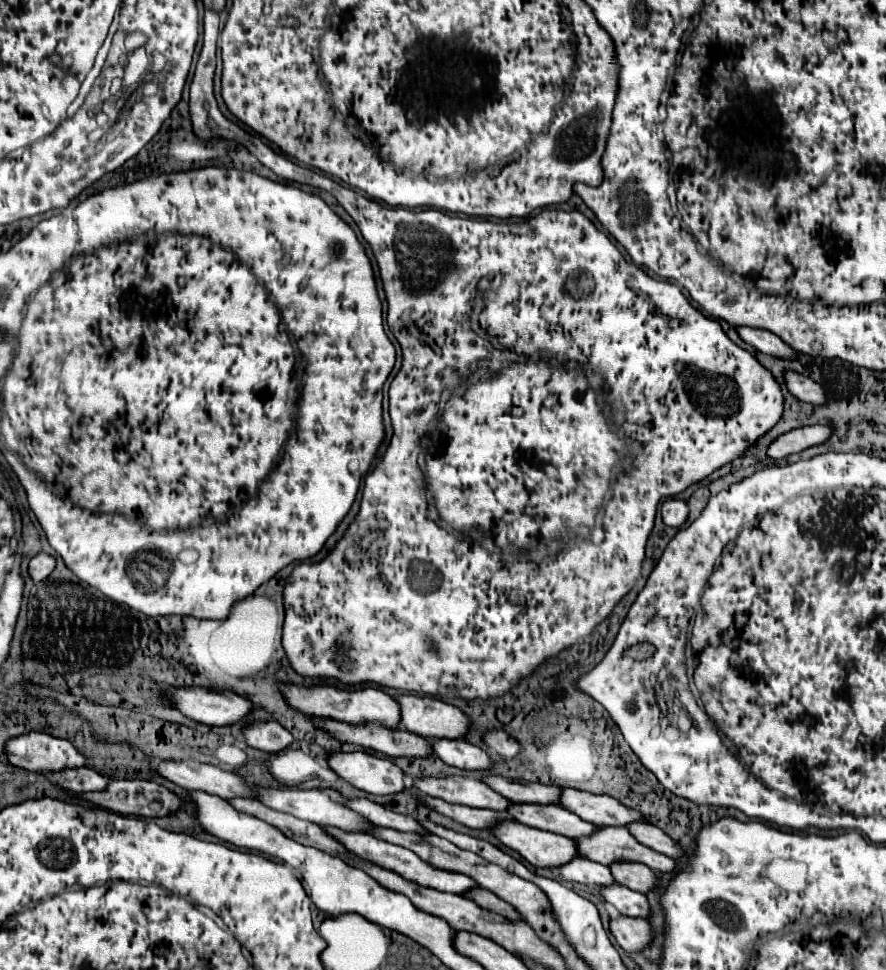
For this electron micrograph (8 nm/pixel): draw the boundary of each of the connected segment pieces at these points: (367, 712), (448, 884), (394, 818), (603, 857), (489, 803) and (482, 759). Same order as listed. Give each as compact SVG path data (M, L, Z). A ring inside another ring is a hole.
M284 683L282 685L282 693L286 697L286 701L304 711L304 713L312 713L316 717L326 717L326 719L336 719L336 721L342 721L342 723L348 723L348 725L364 725L364 723L380 723L388 729L400 729L400 705L394 697L386 695L384 691L380 689L372 689L372 687L366 687L366 689L354 689L354 691L348 691L348 689L336 689L336 687L326 687L326 685L318 685L318 687L312 687L312 689L306 689L306 687L298 687L298 685L288 685Z
M324 827L324 829L328 829L328 833L336 833L336 837L340 837L340 841L344 841L344 845L348 843L348 849L352 849L352 853L360 853L360 857L368 857L370 861L376 861L376 865L384 865L384 869L396 869L396 873L400 873L402 877L410 877L410 881L416 881L416 883L420 883L424 887L432 887L432 889L440 889L440 891L456 893L456 895L468 893L468 891L478 887L478 883L472 877L468 877L464 873L456 873L456 871L438 869L438 867L422 861L410 849L386 843L382 839L376 839L374 835L368 835L368 833L344 833L342 829L332 829L332 827Z
M324 791L328 793L334 801L340 801L352 809L356 809L358 813L362 813L364 817L370 817L370 821L378 827L390 827L390 829L396 829L396 831L404 831L404 833L418 833L418 835L430 835L428 829L424 829L416 819L412 817L406 817L406 815L398 815L370 799L346 799L342 797L338 791Z
M600 827L600 833L596 833L596 837L588 837L588 841L584 841L584 837L580 839L580 849L584 849L586 859L598 861L602 865L630 861L644 863L652 871L660 873L672 873L676 867L674 859L638 843L636 837L624 827Z
M444 777L444 779L416 779L414 787L418 787L424 795L444 799L446 803L458 803L466 807L484 807L494 811L504 811L512 805L510 799L502 797L494 789L490 789L484 781L474 777Z
M462 739L432 741L432 747L434 747L434 753L442 761L446 761L452 767L464 769L464 771L488 771L494 767L494 761L490 759L490 755L484 749L470 745Z

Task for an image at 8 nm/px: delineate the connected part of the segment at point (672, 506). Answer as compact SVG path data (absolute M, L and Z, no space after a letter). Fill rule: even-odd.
M668 499L662 503L662 519L668 527L682 527L688 519L688 505L678 499Z

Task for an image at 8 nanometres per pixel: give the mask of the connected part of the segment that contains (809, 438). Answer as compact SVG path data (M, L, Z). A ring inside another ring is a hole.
M810 425L810 427L792 429L770 445L768 457L774 461L780 461L792 453L800 453L812 445L820 445L828 441L830 435L832 435L832 427L828 425Z

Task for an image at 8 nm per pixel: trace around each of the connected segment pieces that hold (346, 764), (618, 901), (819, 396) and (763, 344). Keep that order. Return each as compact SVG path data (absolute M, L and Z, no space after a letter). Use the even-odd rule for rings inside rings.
M362 751L330 755L330 767L354 787L372 795L394 795L404 791L404 771L390 759Z
M610 885L610 887L604 887L600 889L604 901L612 903L622 915L626 917L642 917L642 919L650 919L650 905L648 905L648 899L646 895L642 893L636 893L628 887L622 887L622 885Z
M786 371L784 379L786 379L786 385L788 385L790 393L794 397L798 397L800 401L806 401L806 403L812 403L812 405L818 405L818 407L828 403L824 387L820 383L812 381L810 377L804 377L796 371Z
M740 327L738 335L750 343L752 347L756 347L758 351L778 357L778 359L788 359L794 361L796 359L796 351L792 347L788 347L778 335L770 333L770 331L760 331L760 329L752 329L752 327Z

